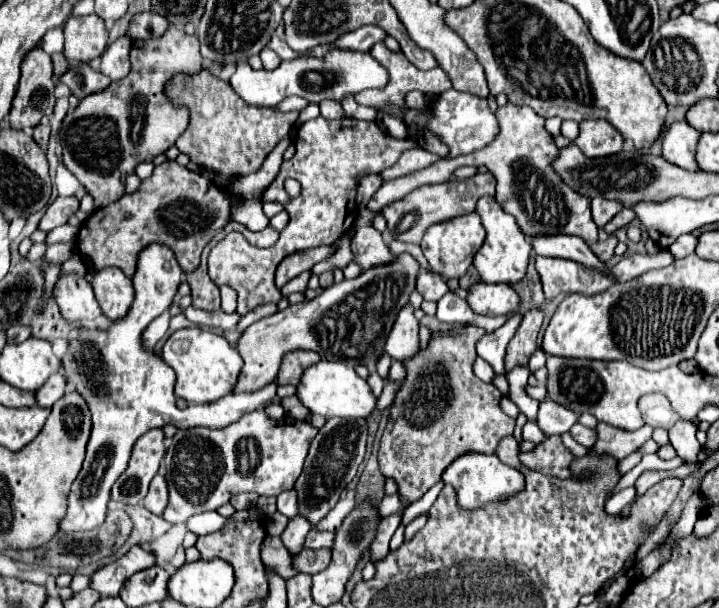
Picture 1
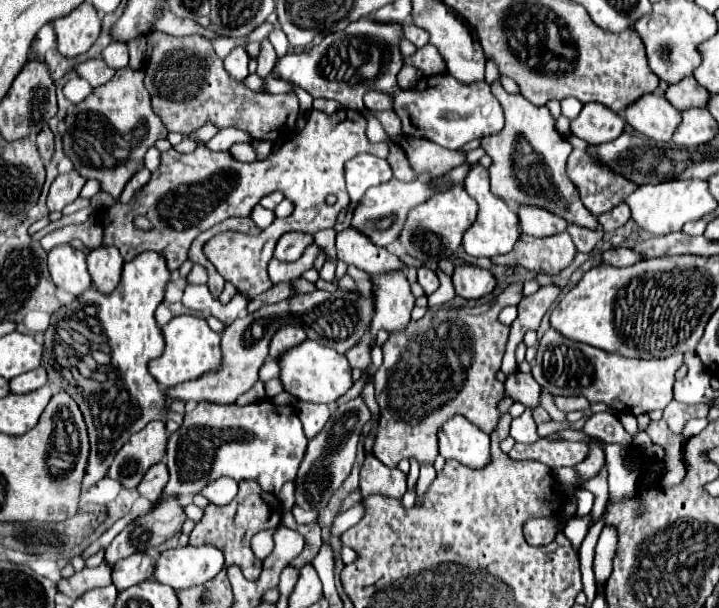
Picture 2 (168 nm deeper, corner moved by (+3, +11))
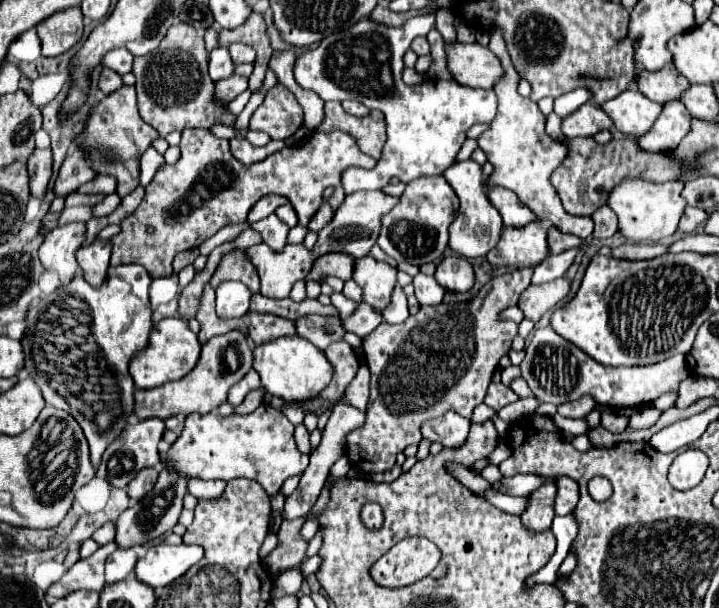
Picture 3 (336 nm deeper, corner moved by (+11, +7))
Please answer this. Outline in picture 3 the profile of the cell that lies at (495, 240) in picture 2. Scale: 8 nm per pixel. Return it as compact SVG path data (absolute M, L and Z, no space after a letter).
M473 159L459 161L459 163L453 163L443 175L445 175L447 183L453 187L453 191L457 193L457 197L461 201L459 213L457 213L455 221L451 223L451 227L449 227L449 247L455 253L459 253L467 259L487 255L497 245L505 225L503 225L497 209L493 207L493 203L489 201L489 197L485 193L481 165L477 165Z

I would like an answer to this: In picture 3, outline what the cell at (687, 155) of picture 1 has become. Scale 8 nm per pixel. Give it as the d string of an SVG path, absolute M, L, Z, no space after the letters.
M631 87L615 99L603 103L601 109L611 117L623 135L637 139L653 127L653 121L657 121L663 107L649 101L637 87Z

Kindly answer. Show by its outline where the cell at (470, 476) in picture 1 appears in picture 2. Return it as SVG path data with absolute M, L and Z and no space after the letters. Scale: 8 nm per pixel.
M455 415L445 421L437 431L437 439L439 453L445 459L457 459L475 469L489 463L489 435L463 415Z

